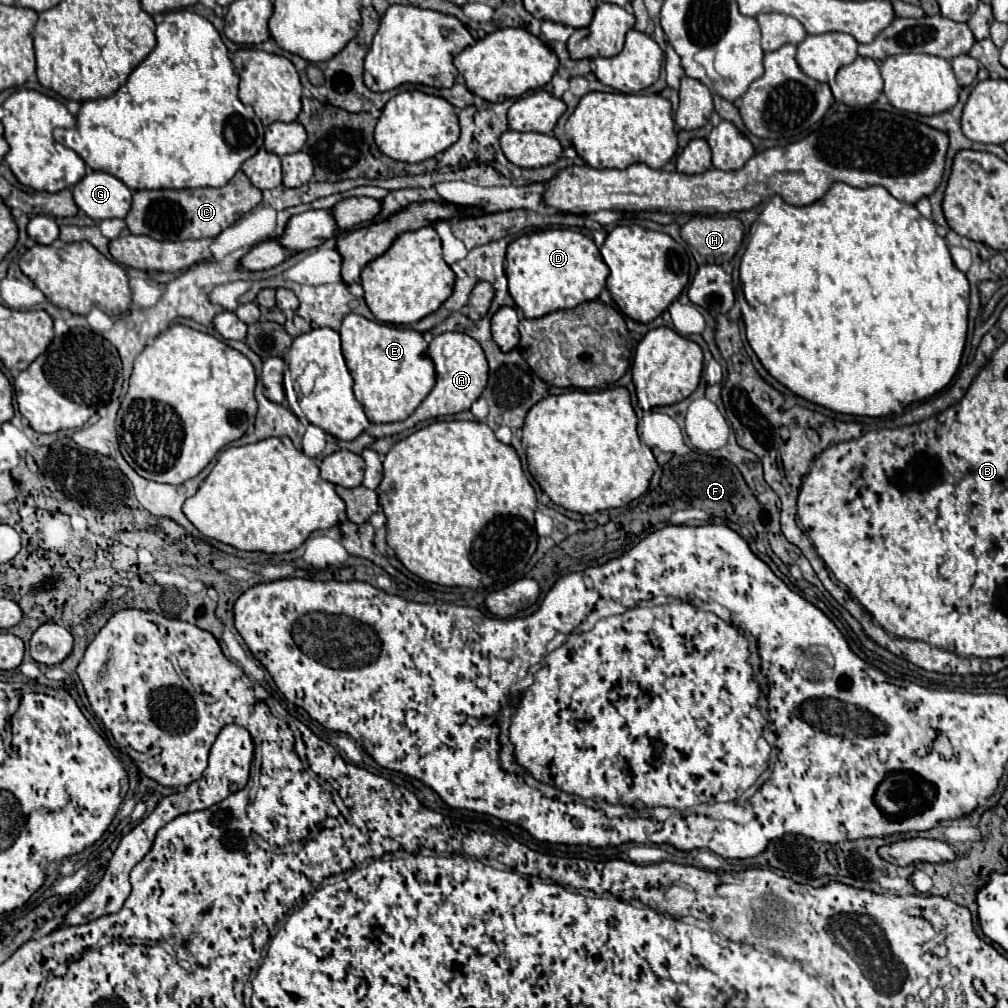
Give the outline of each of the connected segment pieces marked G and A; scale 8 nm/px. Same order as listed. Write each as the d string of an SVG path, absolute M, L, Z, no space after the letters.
M90 170L74 188L74 202L92 220L126 218L132 206L130 188L112 174Z
M444 332L430 342L428 356L432 358L432 362L436 366L436 386L432 388L432 392L414 410L414 414L410 418L406 418L402 422L392 422L392 424L370 424L370 428L366 432L372 438L384 438L384 436L400 434L400 432L416 426L418 422L422 422L426 418L448 416L448 414L468 410L472 406L472 402L480 398L480 394L488 382L488 362L486 362L486 356L482 352L482 346L474 338L470 338L468 334L462 334L462 332Z

